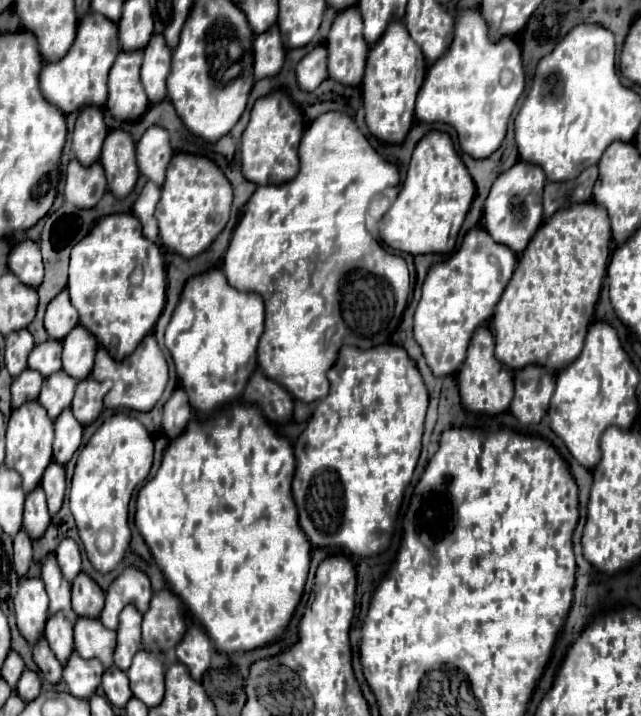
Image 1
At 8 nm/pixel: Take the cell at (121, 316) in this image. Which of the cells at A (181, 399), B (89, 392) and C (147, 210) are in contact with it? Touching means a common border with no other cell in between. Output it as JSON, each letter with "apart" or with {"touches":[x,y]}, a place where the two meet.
{"A":"apart","B":"apart","C":{"touches":[143,232]}}

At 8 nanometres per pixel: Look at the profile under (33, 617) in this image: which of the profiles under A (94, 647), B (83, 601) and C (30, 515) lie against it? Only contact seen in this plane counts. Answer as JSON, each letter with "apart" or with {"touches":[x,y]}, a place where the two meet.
{"A":"apart","B":"apart","C":"apart"}

